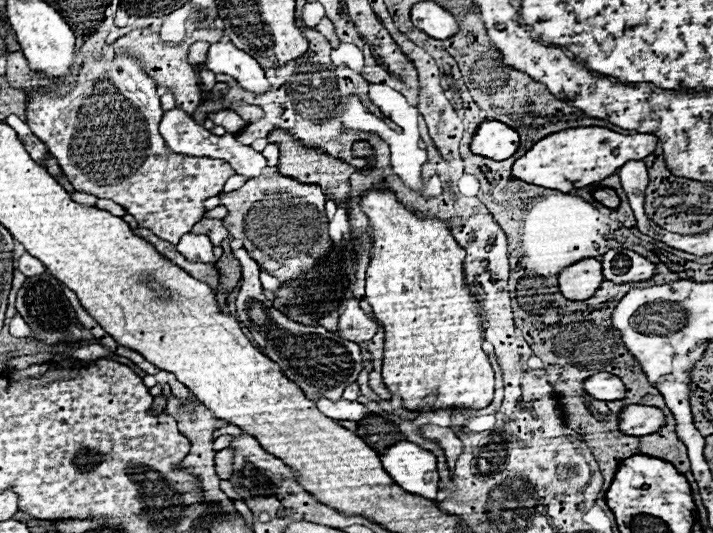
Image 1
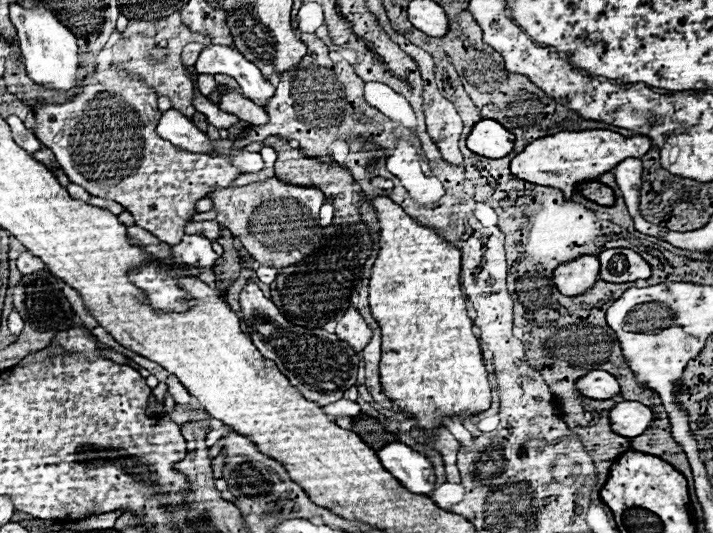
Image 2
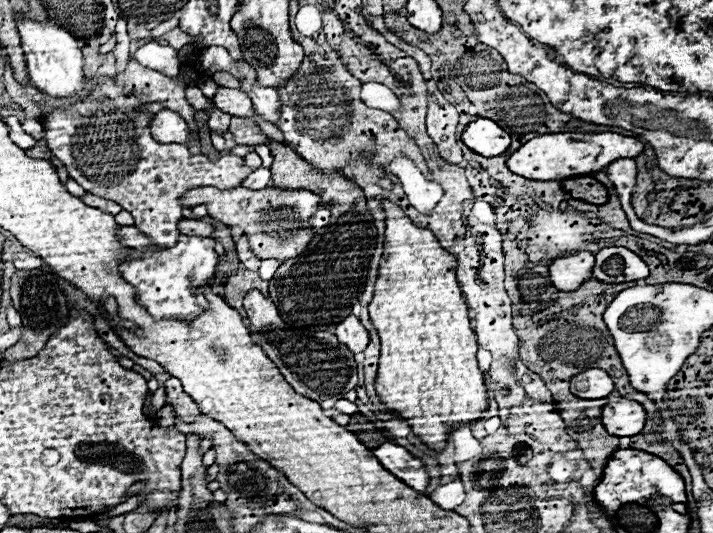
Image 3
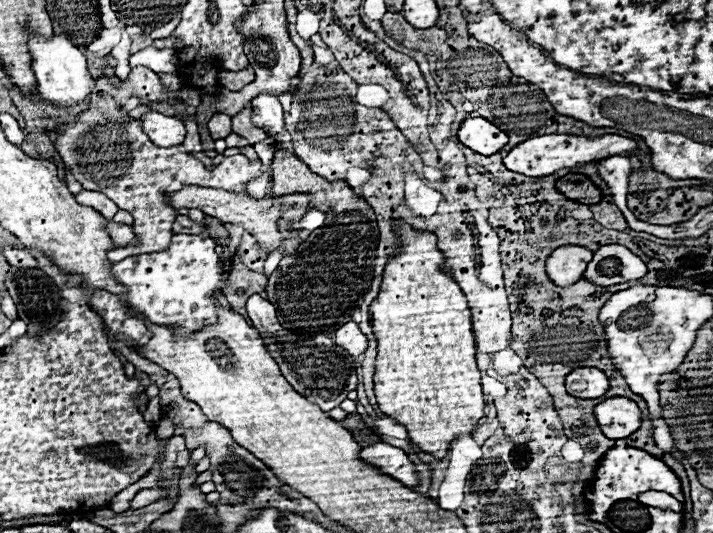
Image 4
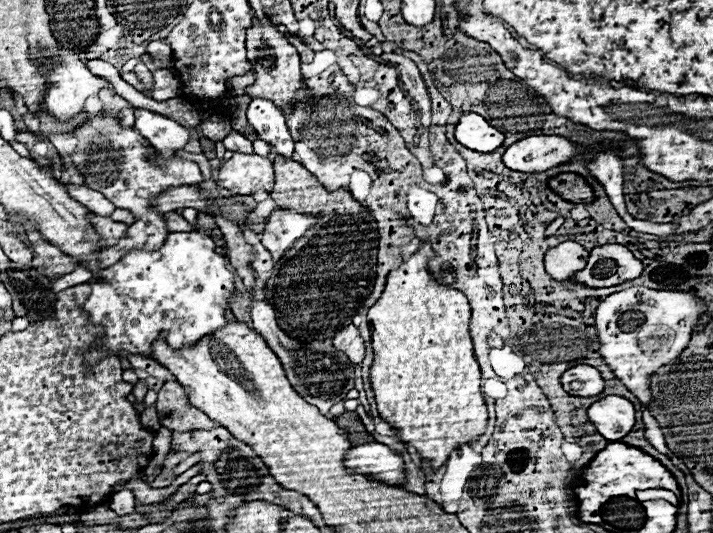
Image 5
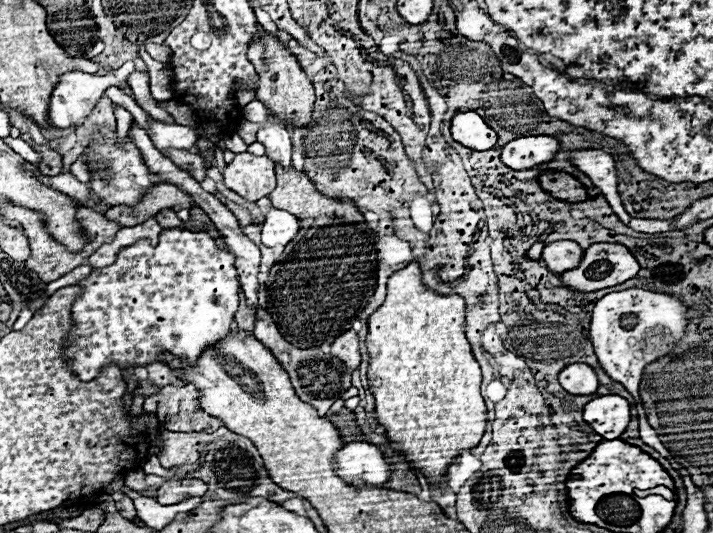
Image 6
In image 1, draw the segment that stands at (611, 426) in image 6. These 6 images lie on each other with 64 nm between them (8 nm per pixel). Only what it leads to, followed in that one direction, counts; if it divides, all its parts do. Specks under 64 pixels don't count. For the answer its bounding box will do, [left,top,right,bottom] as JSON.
[620,404,666,436]

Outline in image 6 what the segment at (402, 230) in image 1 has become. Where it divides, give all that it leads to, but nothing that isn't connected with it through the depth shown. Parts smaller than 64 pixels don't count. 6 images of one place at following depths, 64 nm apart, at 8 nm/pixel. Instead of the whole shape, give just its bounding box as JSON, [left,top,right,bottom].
[366,262,486,482]

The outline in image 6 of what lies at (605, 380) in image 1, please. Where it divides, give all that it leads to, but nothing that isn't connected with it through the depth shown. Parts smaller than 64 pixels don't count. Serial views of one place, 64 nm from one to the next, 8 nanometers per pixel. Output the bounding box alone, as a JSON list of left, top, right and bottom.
[560,364,598,396]

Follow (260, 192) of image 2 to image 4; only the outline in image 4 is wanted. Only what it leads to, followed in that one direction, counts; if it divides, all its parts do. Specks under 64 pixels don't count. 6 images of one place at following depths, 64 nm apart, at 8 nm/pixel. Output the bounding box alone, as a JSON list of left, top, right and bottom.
[172,186,310,256]

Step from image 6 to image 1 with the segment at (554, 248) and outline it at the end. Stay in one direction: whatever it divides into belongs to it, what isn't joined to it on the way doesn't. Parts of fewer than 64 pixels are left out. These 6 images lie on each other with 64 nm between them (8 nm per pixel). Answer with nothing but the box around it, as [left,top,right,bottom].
[558,258,604,300]

